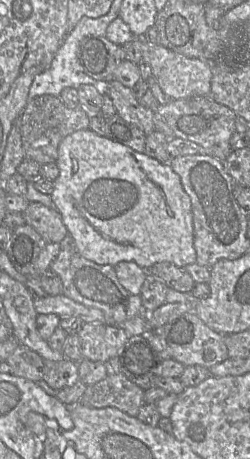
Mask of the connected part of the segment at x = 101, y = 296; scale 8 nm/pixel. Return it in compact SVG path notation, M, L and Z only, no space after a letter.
M69 233L59 244L60 252L52 262L50 271L60 277L65 296L85 306L101 310L108 325L118 326L144 312L140 295L133 295L123 288L114 266L98 265L83 258Z

